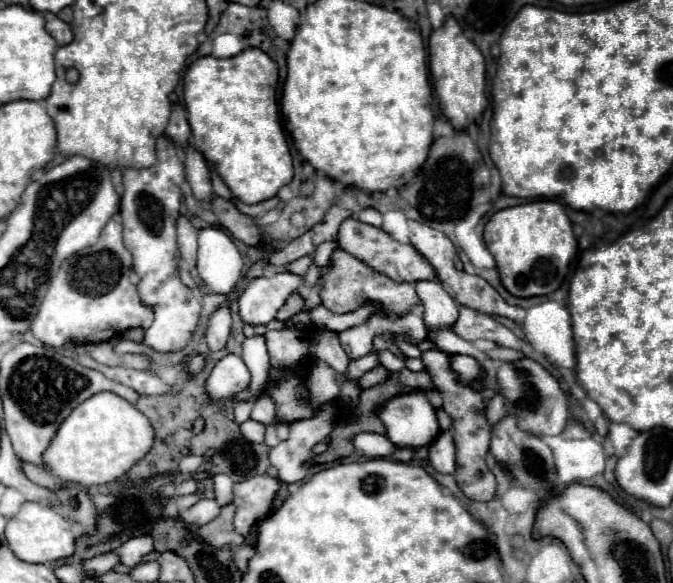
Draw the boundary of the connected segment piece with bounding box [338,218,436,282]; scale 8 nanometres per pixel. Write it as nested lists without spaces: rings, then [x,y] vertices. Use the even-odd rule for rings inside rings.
[[[346,218],[340,224],[338,230],[338,244],[346,252],[352,252],[358,260],[364,260],[370,268],[376,268],[378,272],[384,272],[386,276],[392,276],[392,280],[404,280],[404,282],[416,282],[416,280],[434,280],[436,274],[432,272],[430,264],[424,262],[424,258],[408,244],[396,242],[390,238],[382,228],[374,228],[370,224],[364,224],[354,218]]]

